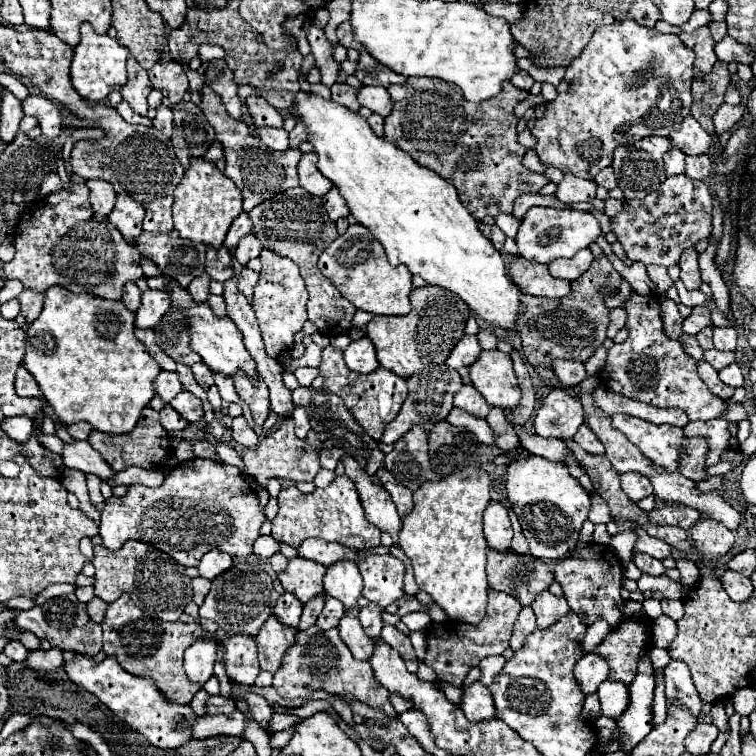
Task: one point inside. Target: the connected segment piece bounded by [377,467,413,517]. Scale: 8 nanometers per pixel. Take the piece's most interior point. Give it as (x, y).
(401, 497)

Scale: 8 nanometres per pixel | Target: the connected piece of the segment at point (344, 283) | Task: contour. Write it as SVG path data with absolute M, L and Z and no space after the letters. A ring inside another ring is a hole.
M353 223L345 235L339 235L319 257L319 269L339 293L349 299L357 309L371 311L375 315L407 315L411 311L409 293L413 289L411 273L405 265L389 265L383 245L359 223Z

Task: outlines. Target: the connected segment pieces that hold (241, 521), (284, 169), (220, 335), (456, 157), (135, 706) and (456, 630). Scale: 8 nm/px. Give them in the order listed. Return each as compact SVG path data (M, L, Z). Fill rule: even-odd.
M191 459L177 465L157 489L131 485L123 497L109 497L101 511L99 535L111 551L129 539L137 539L169 553L181 565L197 567L203 553L211 549L233 557L251 555L263 521L265 515L259 509L257 495L237 467L209 459Z
M203 85L201 95L203 95L201 109L207 115L209 123L213 125L213 129L217 133L217 141L225 149L225 159L227 159L225 175L229 175L229 179L233 179L233 183L239 187L239 191L243 195L243 209L245 211L251 211L255 205L267 201L269 197L275 197L277 193L283 193L283 191L299 185L297 163L303 155L301 149L287 149L281 153L265 149L263 141L251 133L251 129L245 121L237 121L225 113L221 99L207 85Z
M177 281L171 283L171 301L173 307L177 309L185 309L185 315L189 317L189 325L191 325L191 349L195 353L201 355L203 363L215 371L215 373L223 373L225 377L233 377L239 371L243 371L251 381L257 379L257 367L253 357L249 357L249 351L245 349L243 341L241 341L241 331L233 325L233 321L229 321L229 317L215 317L209 309L207 303L195 303L191 299L191 295L187 293L187 289L183 289Z
M411 77L405 85L391 85L389 95L393 111L385 117L383 139L407 151L419 165L435 171L459 191L461 203L475 219L485 215L511 213L513 203L523 193L537 193L549 183L543 173L523 167L527 149L517 141L515 105L529 91L517 89L505 81L501 93L481 103L469 103L459 93L459 87L441 79Z
M77 655L71 663L65 663L63 667L75 685L97 695L99 701L105 703L121 721L145 735L151 745L161 749L179 749L179 745L185 745L189 739L193 739L191 727L193 721L197 721L197 715L191 705L165 701L165 697L161 697L161 691L153 685L153 681L149 681L149 677L127 673L125 669L121 669L115 657L105 657L101 663L93 663L85 655Z
M489 589L487 613L483 617L483 621L479 621L479 625L447 621L441 625L437 623L435 631L427 633L427 637L431 637L431 639L427 639L425 665L429 665L441 681L461 687L471 667L479 665L479 661L489 655L501 655L509 647L513 623L515 623L521 609L523 609L523 605L515 597L509 597L509 593Z

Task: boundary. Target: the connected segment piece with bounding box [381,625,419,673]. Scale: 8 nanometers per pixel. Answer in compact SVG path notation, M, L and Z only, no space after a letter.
M385 625L383 627L383 633L381 633L381 639L385 639L403 657L403 661L407 663L407 669L409 671L413 671L413 673L417 671L419 661L415 657L415 651L411 647L411 641L409 641L409 635L407 633L397 631L393 625Z

